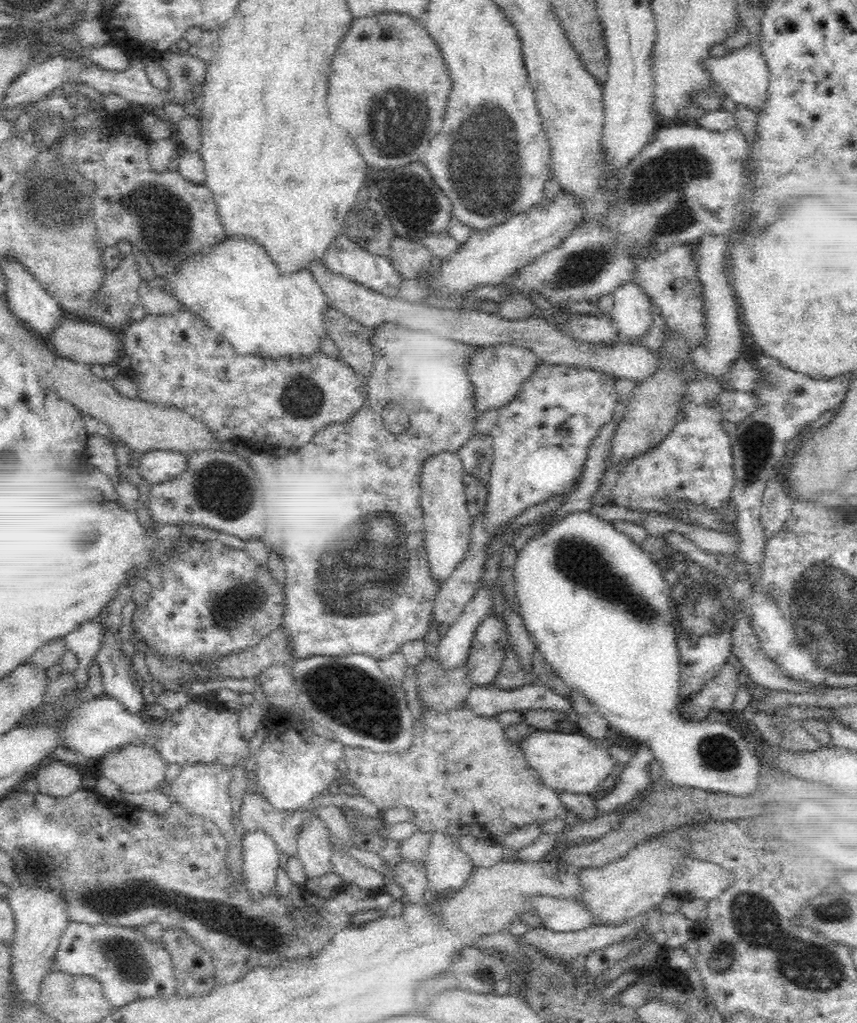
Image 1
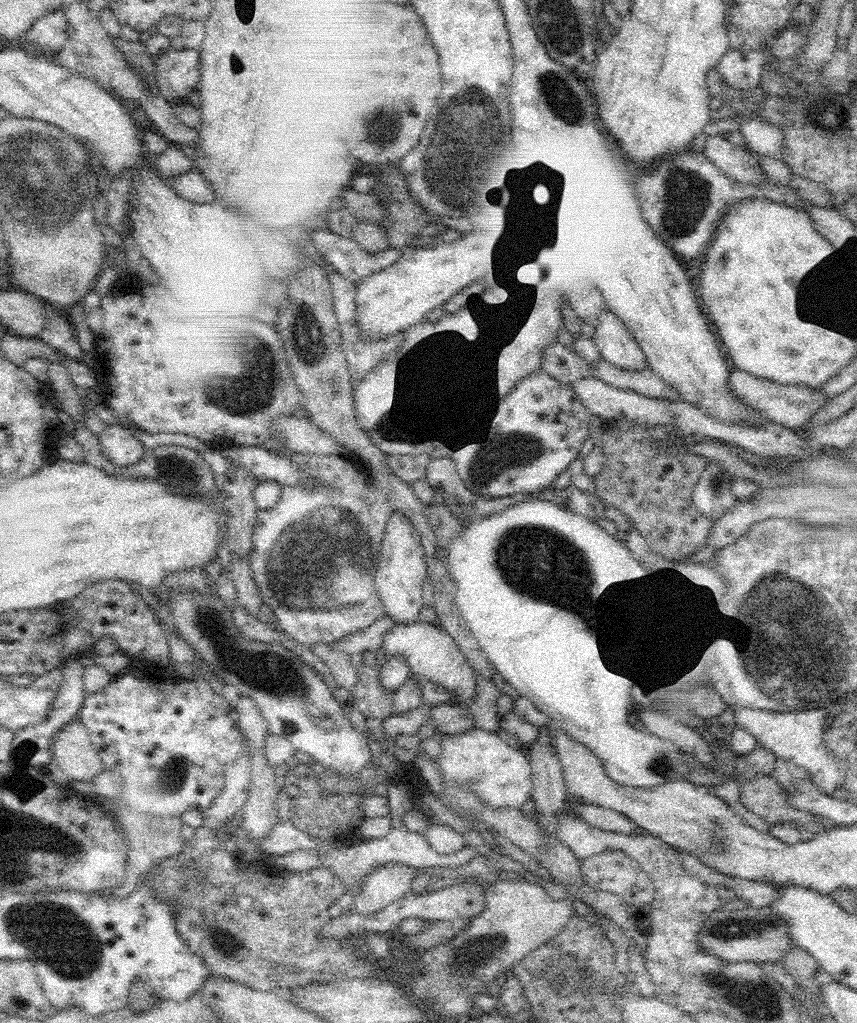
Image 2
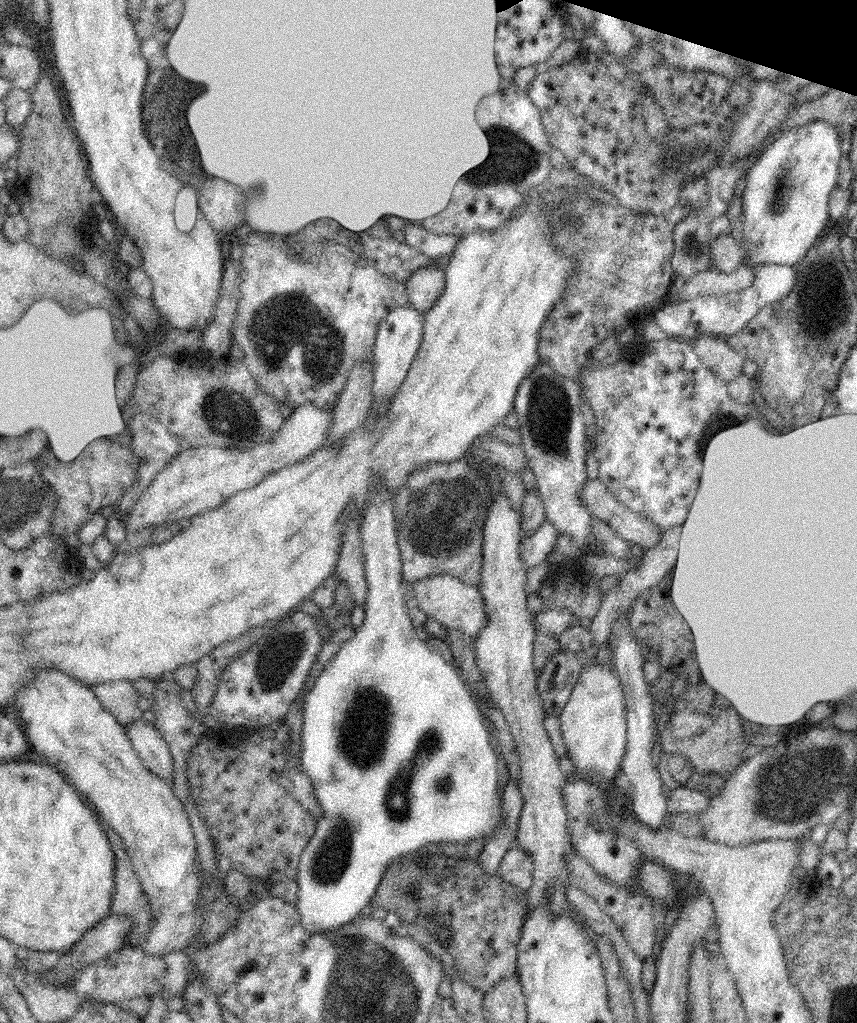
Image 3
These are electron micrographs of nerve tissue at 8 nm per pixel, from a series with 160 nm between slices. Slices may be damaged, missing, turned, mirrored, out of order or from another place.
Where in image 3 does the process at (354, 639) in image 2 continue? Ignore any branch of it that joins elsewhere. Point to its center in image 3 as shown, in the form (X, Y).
(532, 551)

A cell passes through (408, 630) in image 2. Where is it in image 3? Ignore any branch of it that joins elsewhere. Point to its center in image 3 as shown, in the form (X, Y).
(503, 650)

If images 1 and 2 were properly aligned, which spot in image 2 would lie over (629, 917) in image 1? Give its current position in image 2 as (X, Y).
(567, 924)

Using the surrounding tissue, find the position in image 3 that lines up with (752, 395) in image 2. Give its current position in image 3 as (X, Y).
(139, 860)

